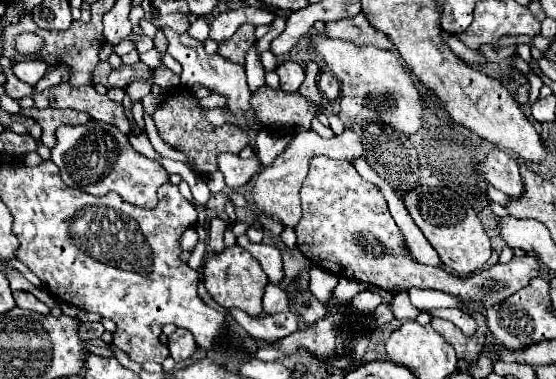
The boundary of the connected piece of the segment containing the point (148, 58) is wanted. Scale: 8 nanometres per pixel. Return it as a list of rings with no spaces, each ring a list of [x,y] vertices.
[[[151,49],[151,51],[143,53],[143,55],[141,55],[141,61],[143,61],[145,65],[149,65],[151,69],[157,69],[157,67],[163,65],[163,61],[161,61],[161,53],[159,53],[157,49]]]

